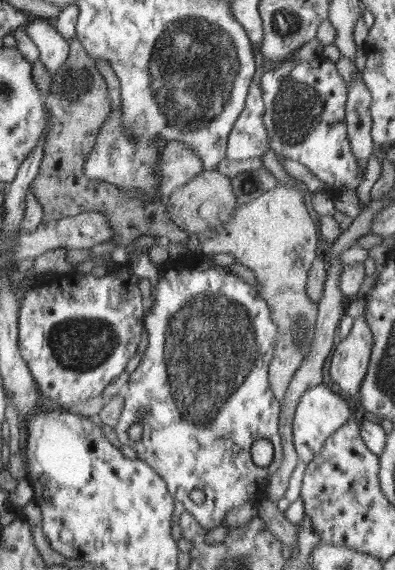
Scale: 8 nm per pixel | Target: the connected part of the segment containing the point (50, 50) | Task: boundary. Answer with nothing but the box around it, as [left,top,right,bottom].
[24,17,69,76]

